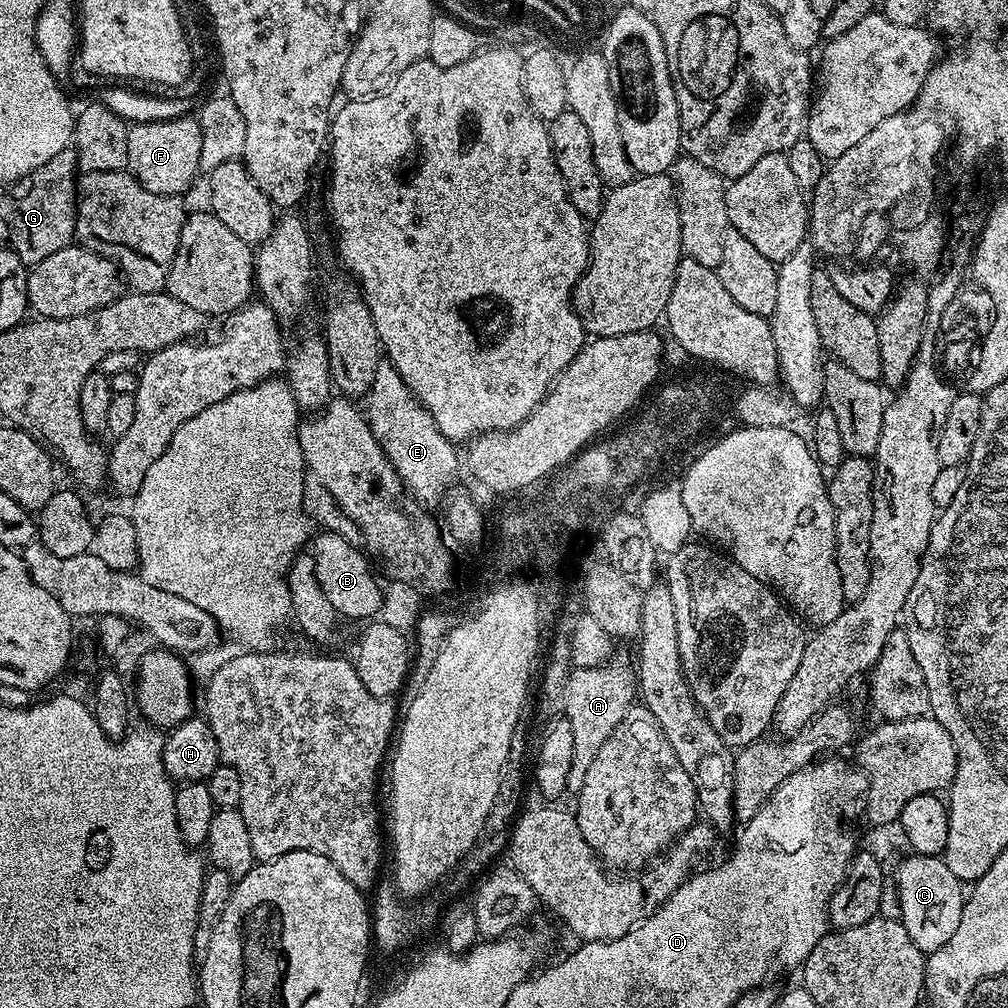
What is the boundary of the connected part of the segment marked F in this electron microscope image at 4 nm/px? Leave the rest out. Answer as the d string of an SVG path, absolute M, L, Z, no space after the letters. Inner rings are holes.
M185 114L175 116L173 120L155 120L145 124L133 123L128 129L128 141L126 142L126 154L128 155L127 167L138 183L146 186L154 194L166 194L167 196L185 195L184 191L196 180L196 175L201 175L200 159L202 158L202 130L199 119Z

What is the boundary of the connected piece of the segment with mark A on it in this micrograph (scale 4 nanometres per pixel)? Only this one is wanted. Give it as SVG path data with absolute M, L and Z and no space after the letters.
M616 658L607 664L599 664L597 668L573 667L566 682L563 710L570 722L570 730L574 730L574 754L567 786L569 793L579 792L582 778L586 778L586 770L590 770L590 762L594 762L598 750L602 750L602 742L614 734L622 718L626 718L634 706L637 696L636 673L631 663L623 664Z

